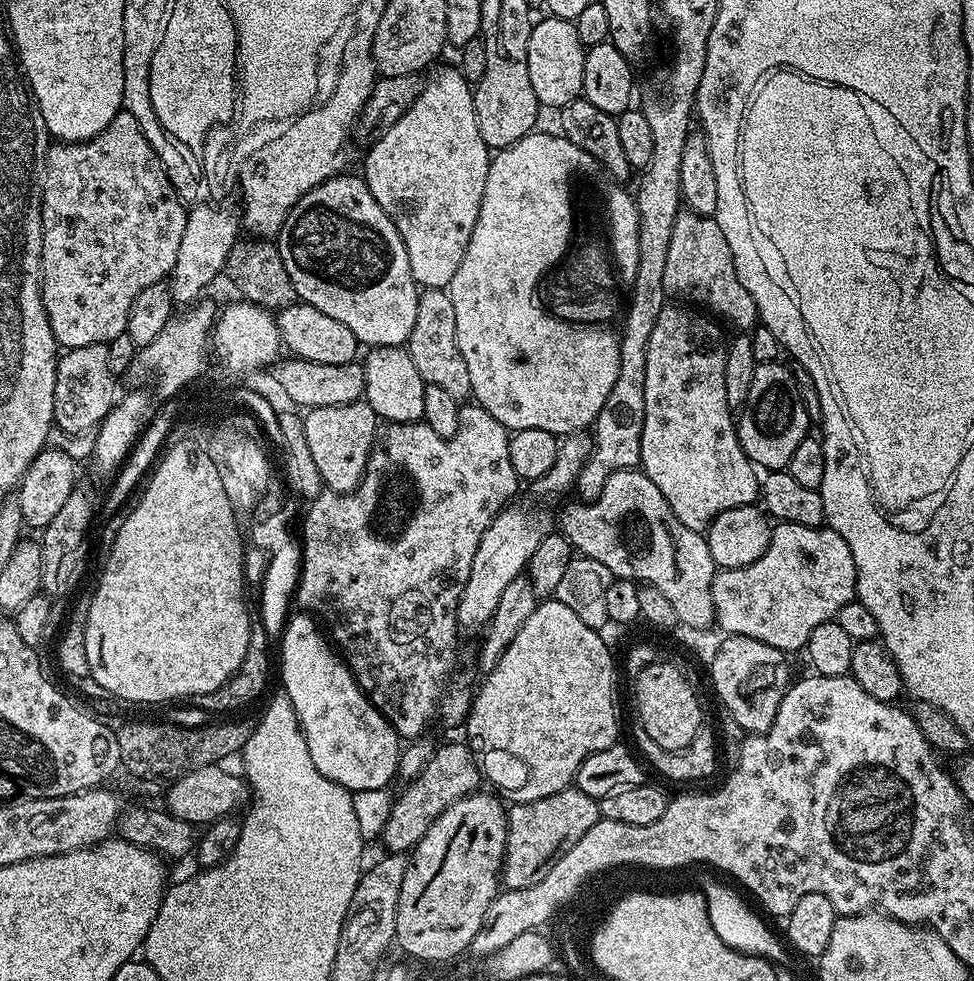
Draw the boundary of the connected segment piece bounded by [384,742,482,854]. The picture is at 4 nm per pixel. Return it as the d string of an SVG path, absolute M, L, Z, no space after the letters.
M467 743L444 744L433 751L426 766L417 776L407 781L404 793L392 804L388 817L384 820L384 844L389 853L408 854L415 848L416 843L430 830L434 818L452 806L456 800L477 791L482 784L482 773L476 767L476 758Z

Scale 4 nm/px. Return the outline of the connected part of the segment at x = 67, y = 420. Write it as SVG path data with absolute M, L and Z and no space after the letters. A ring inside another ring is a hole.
M95 344L67 349L56 361L55 427L65 436L83 436L98 429L118 401L116 384L118 378L110 370L108 345Z

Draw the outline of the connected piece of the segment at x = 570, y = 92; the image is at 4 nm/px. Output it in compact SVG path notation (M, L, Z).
M545 15L545 20L537 19L532 26L528 65L530 66L530 86L545 109L559 110L570 102L581 99L584 91L584 53L586 45L578 38L578 30L571 20Z

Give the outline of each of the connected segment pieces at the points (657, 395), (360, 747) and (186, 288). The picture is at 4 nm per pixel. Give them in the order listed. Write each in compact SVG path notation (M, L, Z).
M684 306L676 307L680 308L661 307L658 322L654 322L654 330L650 334L648 353L646 354L646 418L642 422L642 454L640 455L639 467L650 478L650 482L654 482L654 486L658 486L658 490L662 490L662 498L666 498L670 510L674 510L678 522L682 522L682 526L690 526L695 532L703 533L713 518L722 514L722 510L734 510L738 506L756 504L760 491L760 480L758 475L756 476L757 465L753 464L742 450L740 439L737 438L734 427L734 412L728 407L726 378L724 377L728 344L726 336L724 340L723 334L720 333L721 325L715 319L709 318L699 311L689 310Z
M311 614L299 615L293 615L289 619L278 640L280 680L284 683L281 684L282 691L290 698L300 728L304 731L310 758L314 758L314 766L318 766L321 774L326 774L326 778L338 782L349 792L376 792L379 788L386 787L392 779L397 779L402 738L394 731L390 721L368 701L368 696L358 683L357 677L355 680L351 670L340 661L341 653L334 647L333 641L318 623L317 617Z
M195 205L188 213L186 230L182 232L181 245L178 246L178 257L168 280L173 301L177 305L197 303L203 297L204 290L214 280L221 279L226 258L242 232L242 220L237 213L235 216L228 208L200 205Z

